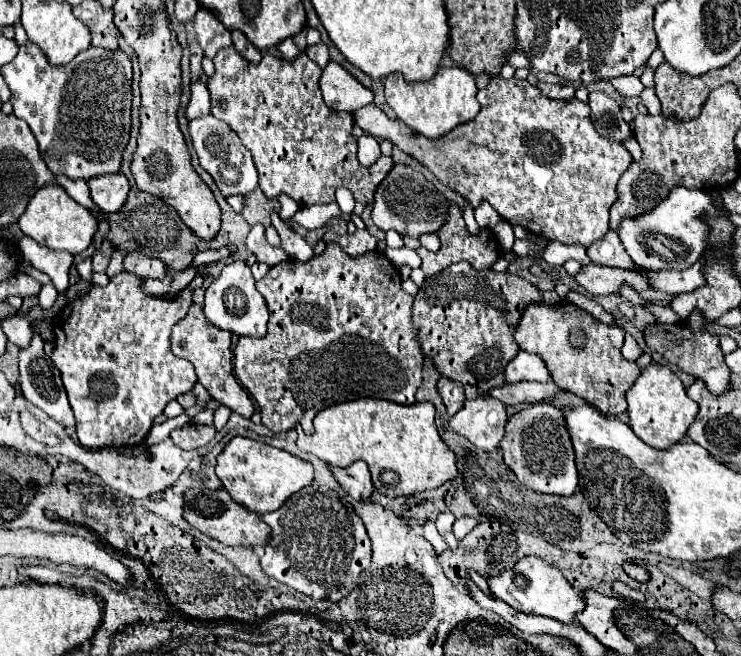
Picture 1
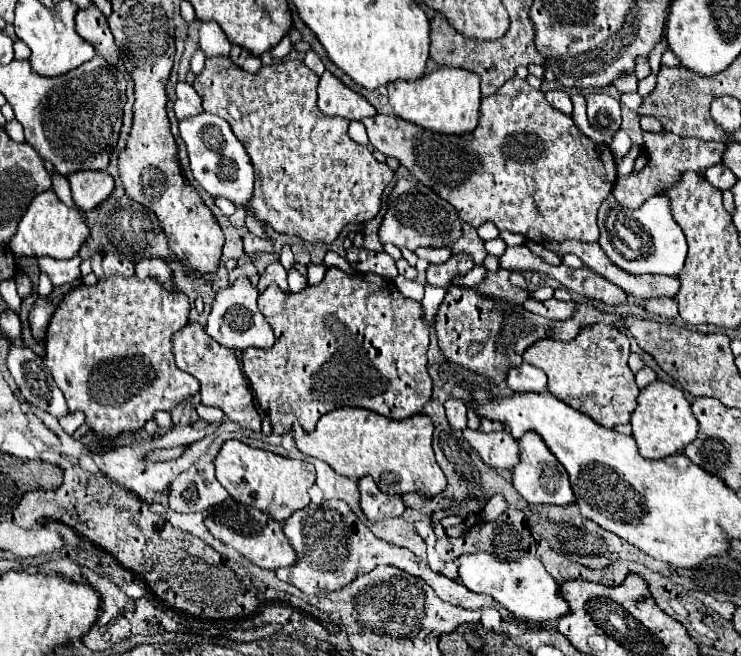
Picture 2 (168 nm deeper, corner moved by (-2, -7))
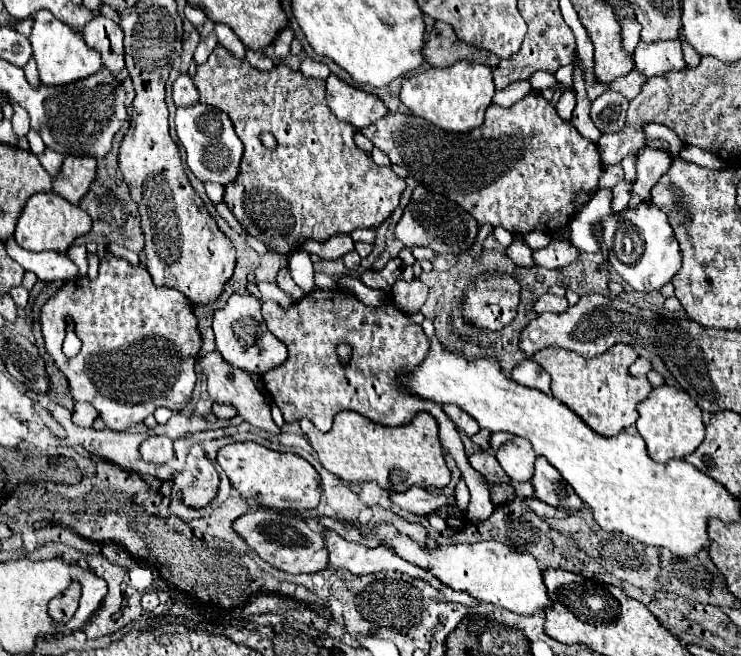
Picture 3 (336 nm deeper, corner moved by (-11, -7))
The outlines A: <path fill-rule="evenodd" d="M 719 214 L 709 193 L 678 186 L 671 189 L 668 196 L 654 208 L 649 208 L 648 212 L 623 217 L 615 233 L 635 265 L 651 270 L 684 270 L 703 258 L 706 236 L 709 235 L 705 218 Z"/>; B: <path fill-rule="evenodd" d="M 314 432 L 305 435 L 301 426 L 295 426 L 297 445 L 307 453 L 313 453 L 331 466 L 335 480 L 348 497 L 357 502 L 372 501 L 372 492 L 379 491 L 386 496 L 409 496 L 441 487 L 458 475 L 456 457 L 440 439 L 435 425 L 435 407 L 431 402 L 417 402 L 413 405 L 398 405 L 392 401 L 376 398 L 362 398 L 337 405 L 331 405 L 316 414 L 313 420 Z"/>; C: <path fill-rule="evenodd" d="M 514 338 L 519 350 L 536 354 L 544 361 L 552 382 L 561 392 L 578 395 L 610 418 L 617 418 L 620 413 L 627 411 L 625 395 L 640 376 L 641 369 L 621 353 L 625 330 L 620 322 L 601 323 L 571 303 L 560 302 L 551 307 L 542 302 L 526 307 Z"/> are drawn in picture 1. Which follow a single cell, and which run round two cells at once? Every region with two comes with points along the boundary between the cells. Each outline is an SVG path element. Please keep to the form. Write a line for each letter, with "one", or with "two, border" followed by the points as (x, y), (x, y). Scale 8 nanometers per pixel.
A: one
B: two, border (331, 466), (345, 467), (356, 460), (363, 460), (368, 467), (371, 482), (375, 489)
C: one

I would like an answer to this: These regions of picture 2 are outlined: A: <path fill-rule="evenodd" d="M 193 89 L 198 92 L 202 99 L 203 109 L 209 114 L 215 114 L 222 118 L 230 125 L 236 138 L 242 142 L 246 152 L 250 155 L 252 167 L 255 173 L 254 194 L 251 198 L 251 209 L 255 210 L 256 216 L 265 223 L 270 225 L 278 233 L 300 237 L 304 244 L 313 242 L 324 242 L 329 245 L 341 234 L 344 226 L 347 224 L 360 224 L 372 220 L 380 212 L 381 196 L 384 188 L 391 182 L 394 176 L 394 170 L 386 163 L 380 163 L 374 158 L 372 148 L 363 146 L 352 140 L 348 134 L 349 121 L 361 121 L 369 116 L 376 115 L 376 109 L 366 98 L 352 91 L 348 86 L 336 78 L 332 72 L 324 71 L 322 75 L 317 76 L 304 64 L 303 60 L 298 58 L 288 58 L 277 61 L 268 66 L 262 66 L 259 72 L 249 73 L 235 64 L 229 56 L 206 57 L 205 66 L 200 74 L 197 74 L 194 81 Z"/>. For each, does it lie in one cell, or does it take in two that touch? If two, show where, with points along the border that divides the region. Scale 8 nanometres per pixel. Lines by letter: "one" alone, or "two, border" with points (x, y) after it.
A: two, border (319, 77), (316, 86), (317, 107), (325, 115), (344, 117), (348, 121)

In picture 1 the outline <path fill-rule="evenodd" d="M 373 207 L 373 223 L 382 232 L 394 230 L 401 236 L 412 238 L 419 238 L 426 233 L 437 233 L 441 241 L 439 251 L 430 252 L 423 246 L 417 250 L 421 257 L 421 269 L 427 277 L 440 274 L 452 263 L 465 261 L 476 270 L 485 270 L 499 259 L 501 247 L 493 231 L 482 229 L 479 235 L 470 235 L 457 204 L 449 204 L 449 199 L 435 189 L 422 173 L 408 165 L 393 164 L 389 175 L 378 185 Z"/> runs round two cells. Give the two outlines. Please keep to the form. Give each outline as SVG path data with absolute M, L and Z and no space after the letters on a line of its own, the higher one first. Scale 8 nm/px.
M393 164L389 175L378 185L373 207L373 223L382 232L394 230L401 236L419 238L426 233L437 233L446 224L450 204L422 173L408 165Z
M450 204L448 220L437 232L441 241L440 250L430 252L423 246L418 248L417 252L419 257L421 257L421 269L427 277L440 274L443 269L446 269L452 263L465 261L476 270L485 270L489 269L499 259L499 250L501 250L501 247L493 231L482 229L479 235L472 236L468 232L462 216L463 214L458 209L457 204Z

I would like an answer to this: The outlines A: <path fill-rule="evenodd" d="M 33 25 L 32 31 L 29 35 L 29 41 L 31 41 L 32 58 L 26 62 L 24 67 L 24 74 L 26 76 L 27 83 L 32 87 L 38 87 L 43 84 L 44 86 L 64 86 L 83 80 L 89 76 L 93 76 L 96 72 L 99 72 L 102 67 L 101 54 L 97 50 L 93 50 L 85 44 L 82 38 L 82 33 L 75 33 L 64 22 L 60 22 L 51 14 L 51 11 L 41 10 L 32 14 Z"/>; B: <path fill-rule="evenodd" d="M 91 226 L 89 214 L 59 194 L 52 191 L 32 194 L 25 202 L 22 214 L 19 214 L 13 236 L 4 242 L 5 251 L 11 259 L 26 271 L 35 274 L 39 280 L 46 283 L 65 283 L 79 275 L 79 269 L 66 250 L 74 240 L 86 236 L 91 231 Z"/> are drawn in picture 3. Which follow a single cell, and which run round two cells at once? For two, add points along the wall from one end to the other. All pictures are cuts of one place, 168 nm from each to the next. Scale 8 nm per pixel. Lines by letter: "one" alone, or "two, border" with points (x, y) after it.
A: two, border (32, 56), (37, 70), (41, 83)
B: two, border (12, 236), (19, 246), (31, 251), (54, 250), (65, 253)

